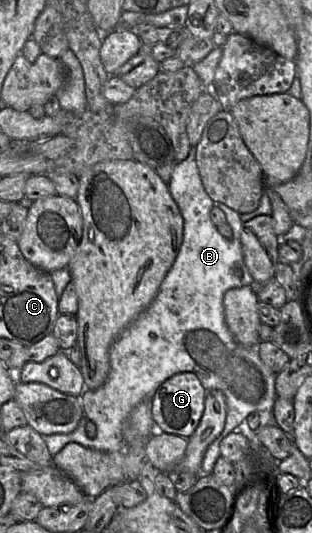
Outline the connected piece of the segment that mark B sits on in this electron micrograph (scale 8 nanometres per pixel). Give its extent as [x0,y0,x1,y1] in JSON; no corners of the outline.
[43,147,277,457]

